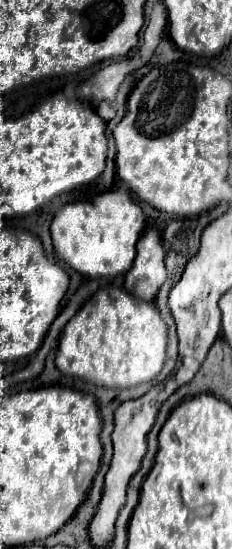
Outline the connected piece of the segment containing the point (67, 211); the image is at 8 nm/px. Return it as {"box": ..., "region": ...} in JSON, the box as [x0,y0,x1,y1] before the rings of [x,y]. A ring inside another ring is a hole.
{"box":[50,189,146,277],"region":[[[114,189],[100,193],[88,201],[64,205],[50,225],[52,245],[58,259],[86,277],[116,277],[132,267],[136,257],[136,241],[144,231],[146,217],[132,201],[128,191]]]}

